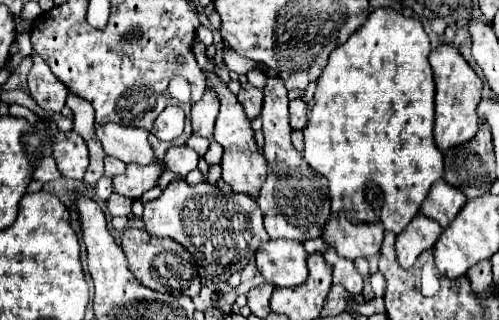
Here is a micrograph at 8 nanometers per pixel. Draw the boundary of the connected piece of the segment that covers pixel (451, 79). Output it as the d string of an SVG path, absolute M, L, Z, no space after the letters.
M442 45L436 51L432 51L430 65L436 81L434 141L440 151L446 151L456 145L468 143L476 135L480 127L480 119L476 117L476 101L480 101L482 97L482 79L474 73L474 69L452 45Z

